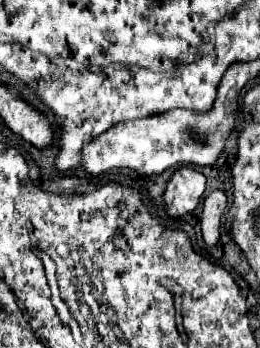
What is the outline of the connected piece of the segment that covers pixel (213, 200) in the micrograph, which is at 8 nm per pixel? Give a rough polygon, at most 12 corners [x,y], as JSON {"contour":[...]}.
{"contour":[[221,190],[203,202],[203,242],[219,240],[227,198]]}

